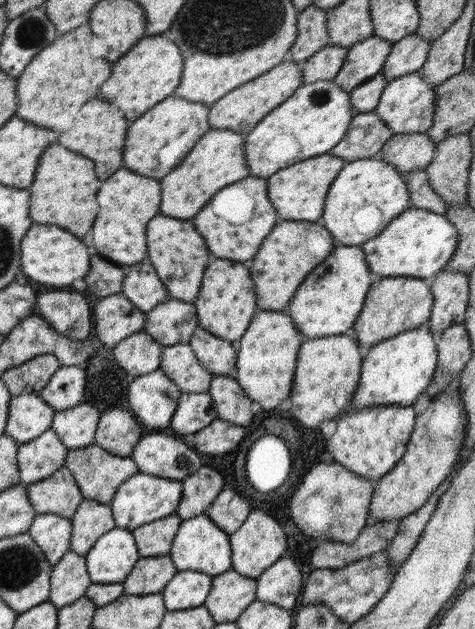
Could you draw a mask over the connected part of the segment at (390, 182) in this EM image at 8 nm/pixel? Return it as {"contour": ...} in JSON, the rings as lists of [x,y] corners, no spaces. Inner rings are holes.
{"contour":[[[379,157],[350,160],[329,187],[320,223],[338,244],[361,246],[409,208],[409,193],[404,180],[403,173]]]}

